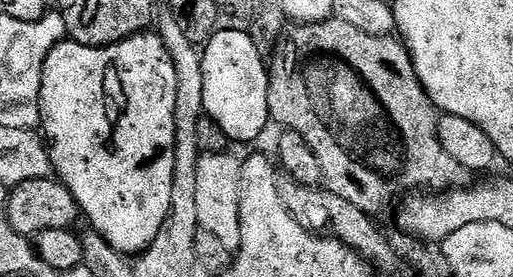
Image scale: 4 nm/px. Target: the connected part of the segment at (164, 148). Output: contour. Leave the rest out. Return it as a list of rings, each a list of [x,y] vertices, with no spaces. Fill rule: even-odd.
[[[147,31],[101,49],[69,39],[62,41],[50,52],[42,68],[40,115],[40,129],[50,151],[53,172],[68,187],[85,220],[90,220],[89,228],[104,235],[118,253],[141,255],[160,235],[172,203],[176,69],[162,38],[157,32]]]

